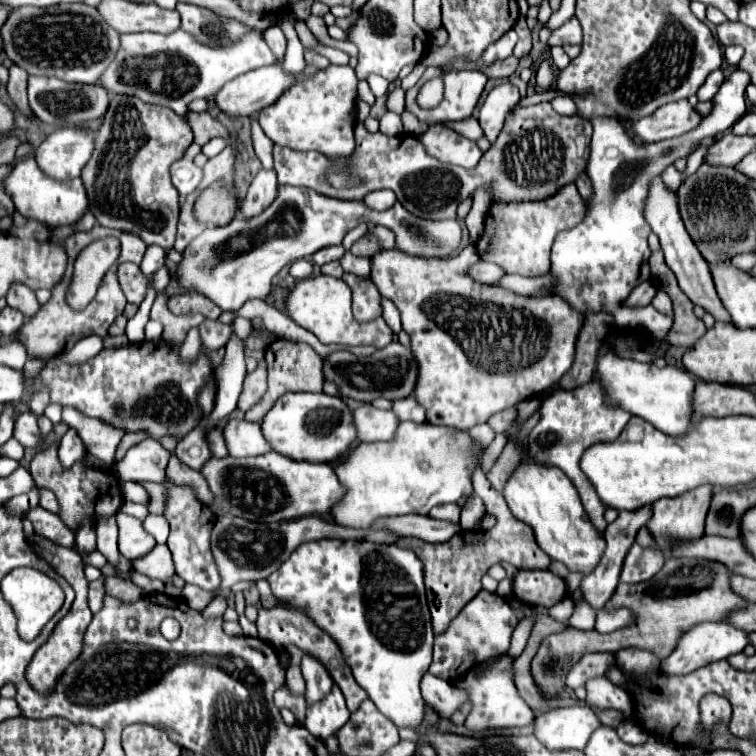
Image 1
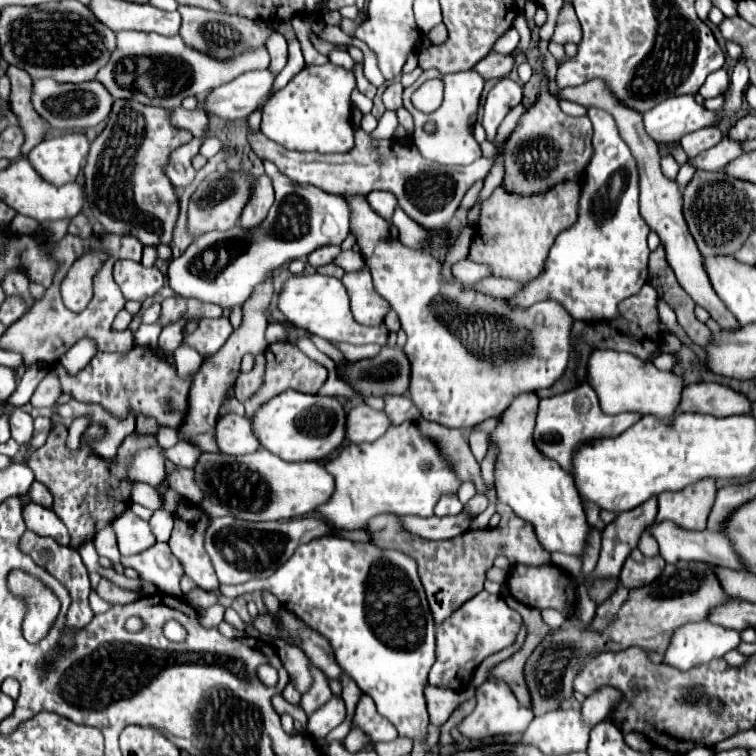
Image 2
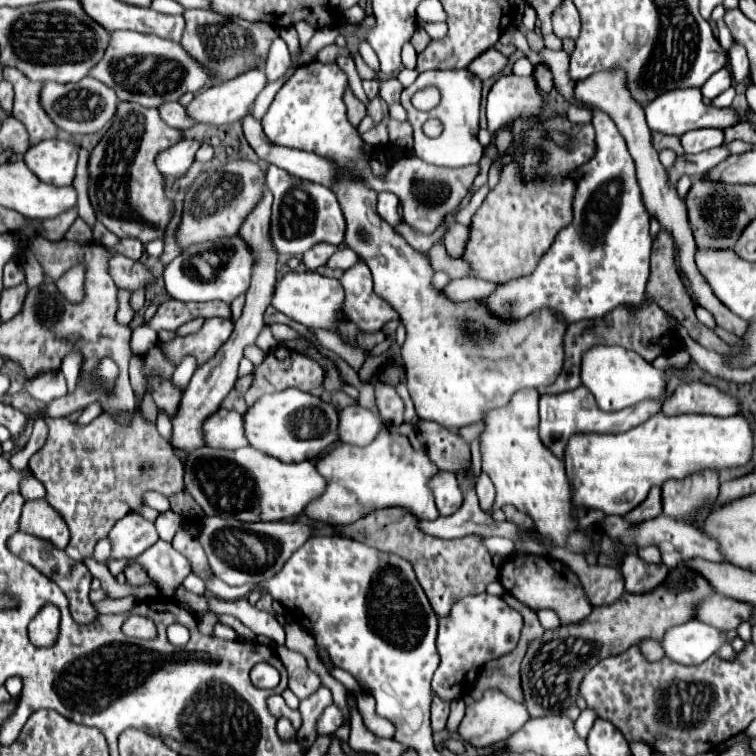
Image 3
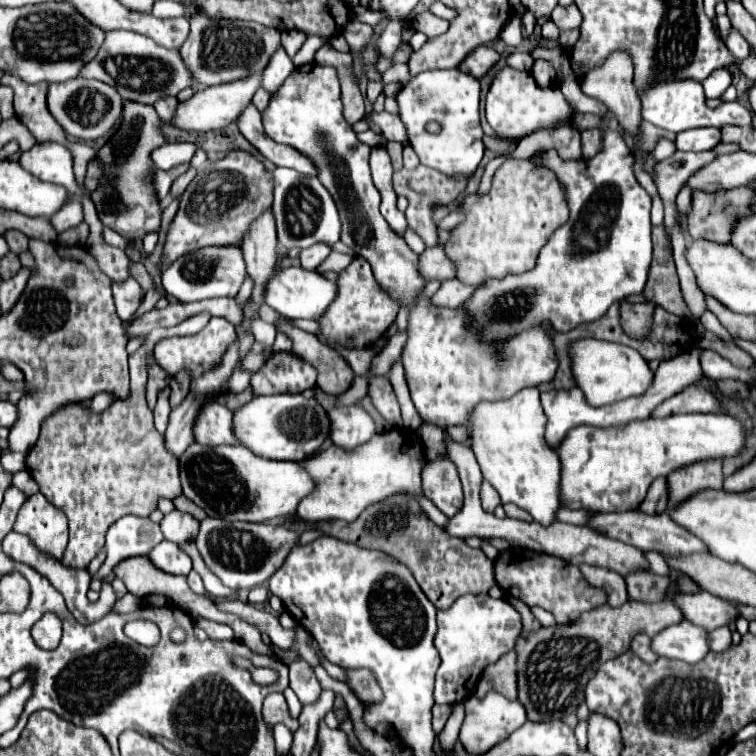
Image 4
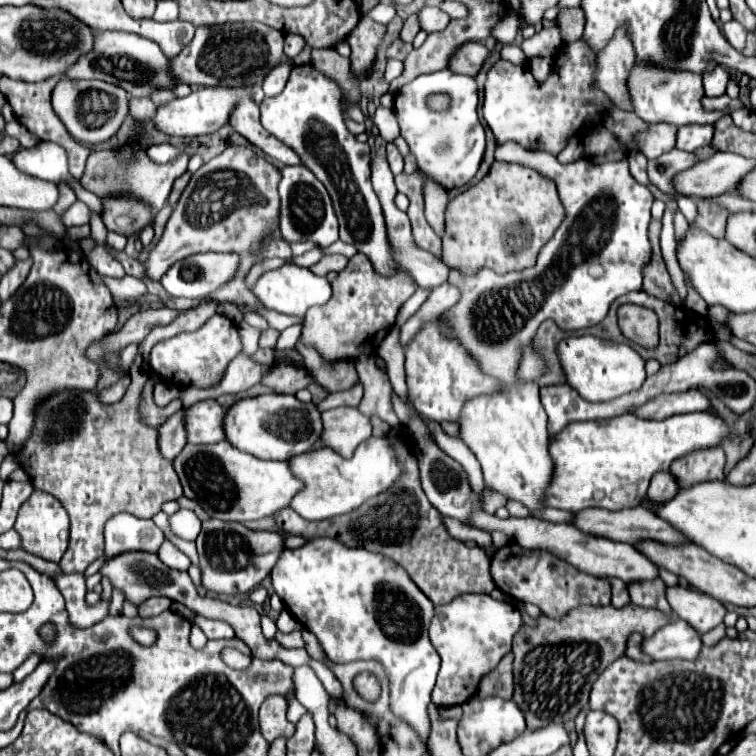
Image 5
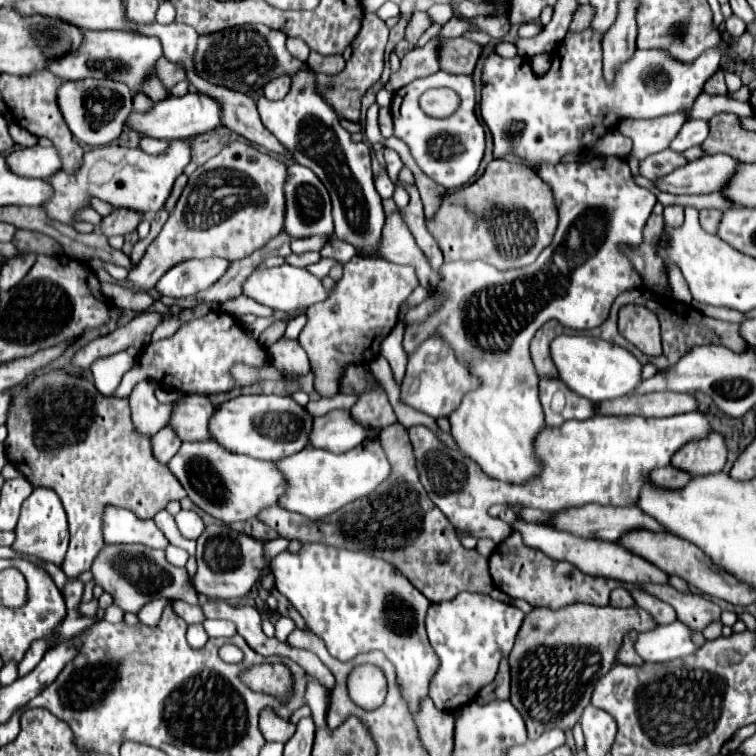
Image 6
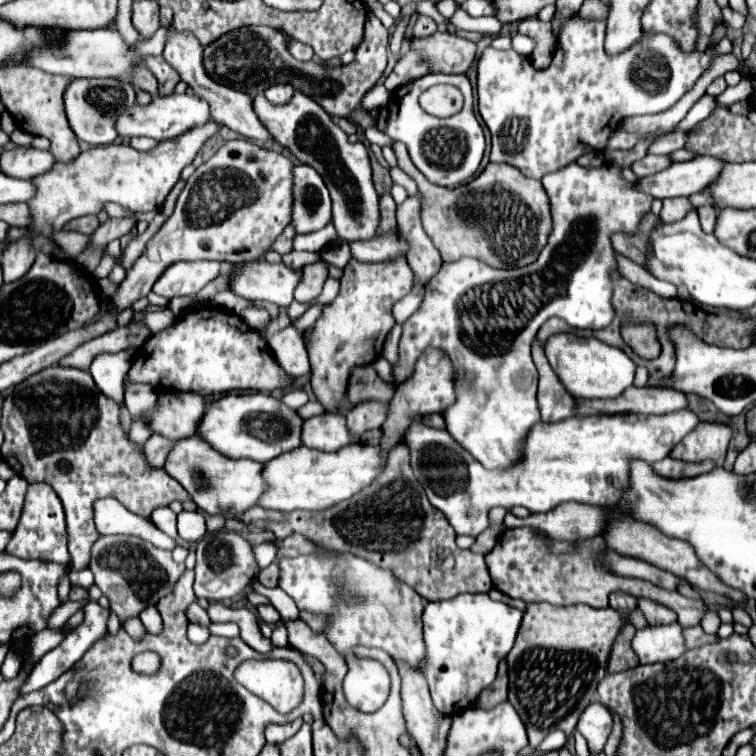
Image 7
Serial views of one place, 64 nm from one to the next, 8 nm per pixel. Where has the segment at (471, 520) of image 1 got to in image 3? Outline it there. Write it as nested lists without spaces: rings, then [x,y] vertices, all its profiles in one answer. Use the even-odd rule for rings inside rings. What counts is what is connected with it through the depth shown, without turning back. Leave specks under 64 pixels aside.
[[[482,472],[478,476],[478,482],[476,482],[476,496],[478,496],[478,502],[480,502],[480,508],[482,510],[490,510],[492,502],[494,502],[494,484],[490,480],[490,476],[486,472]]]

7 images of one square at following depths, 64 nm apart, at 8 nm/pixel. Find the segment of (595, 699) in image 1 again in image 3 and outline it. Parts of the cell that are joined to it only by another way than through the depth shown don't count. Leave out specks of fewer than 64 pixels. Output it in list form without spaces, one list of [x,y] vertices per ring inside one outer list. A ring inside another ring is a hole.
[[[588,706],[586,710],[582,710],[582,714],[580,714],[580,716],[578,716],[578,720],[576,720],[576,732],[580,732],[580,736],[584,736],[584,738],[586,738],[596,718],[598,718],[598,712],[596,712],[594,708],[590,708],[590,706]]]

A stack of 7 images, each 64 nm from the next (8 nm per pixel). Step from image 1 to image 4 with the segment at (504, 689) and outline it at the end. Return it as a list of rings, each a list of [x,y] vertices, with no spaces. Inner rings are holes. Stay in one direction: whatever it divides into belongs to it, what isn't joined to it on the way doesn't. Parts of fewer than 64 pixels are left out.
[[[488,692],[482,700],[464,702],[466,706],[466,718],[460,728],[460,742],[464,748],[472,754],[484,754],[492,746],[496,746],[500,740],[506,740],[516,728],[520,728],[526,722],[526,710],[520,702],[510,702],[498,692]]]

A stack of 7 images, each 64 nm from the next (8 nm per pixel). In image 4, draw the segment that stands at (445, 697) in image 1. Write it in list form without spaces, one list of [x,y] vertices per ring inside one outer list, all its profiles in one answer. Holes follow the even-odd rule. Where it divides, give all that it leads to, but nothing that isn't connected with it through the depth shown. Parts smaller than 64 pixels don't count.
[[[434,704],[434,708],[432,708],[432,726],[434,726],[434,732],[438,734],[442,728],[444,728],[444,724],[446,724],[446,720],[448,720],[448,716],[451,714],[451,707],[448,704]]]

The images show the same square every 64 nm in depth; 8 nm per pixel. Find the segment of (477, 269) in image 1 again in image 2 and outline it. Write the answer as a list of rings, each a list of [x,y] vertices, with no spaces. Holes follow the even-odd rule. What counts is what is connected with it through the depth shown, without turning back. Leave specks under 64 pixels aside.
[[[468,258],[456,262],[456,264],[452,266],[452,272],[454,272],[454,276],[456,276],[458,280],[468,282],[468,284],[476,284],[476,282],[492,276],[492,268],[490,268],[490,266],[486,266],[486,264],[476,264],[476,262],[468,260]]]

